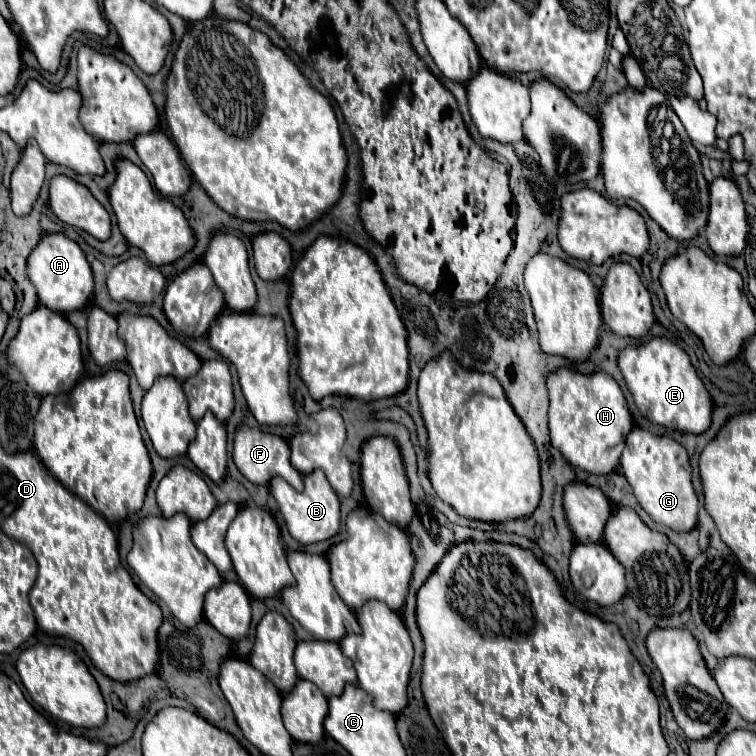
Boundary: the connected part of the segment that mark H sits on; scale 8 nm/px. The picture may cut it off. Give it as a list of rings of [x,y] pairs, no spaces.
[[[558,368],[556,372],[552,372],[552,376],[548,376],[548,396],[550,396],[548,416],[550,416],[552,446],[558,448],[572,466],[586,470],[590,474],[610,474],[612,470],[616,470],[620,454],[624,450],[626,436],[632,430],[632,416],[618,382],[604,372],[582,374],[574,368]]]

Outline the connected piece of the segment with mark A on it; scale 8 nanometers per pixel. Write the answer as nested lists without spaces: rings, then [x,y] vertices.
[[[44,234],[38,242],[38,246],[30,252],[28,264],[26,264],[28,278],[32,280],[40,304],[46,308],[68,314],[72,310],[80,310],[90,302],[94,280],[92,280],[92,268],[80,250],[80,246],[64,236],[64,234]]]

